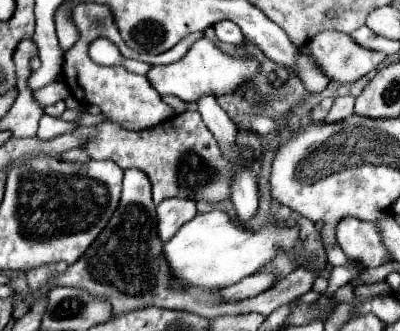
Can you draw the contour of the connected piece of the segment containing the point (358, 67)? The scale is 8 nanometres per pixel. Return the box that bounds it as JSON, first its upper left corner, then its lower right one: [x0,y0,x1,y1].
[310,31,384,83]

